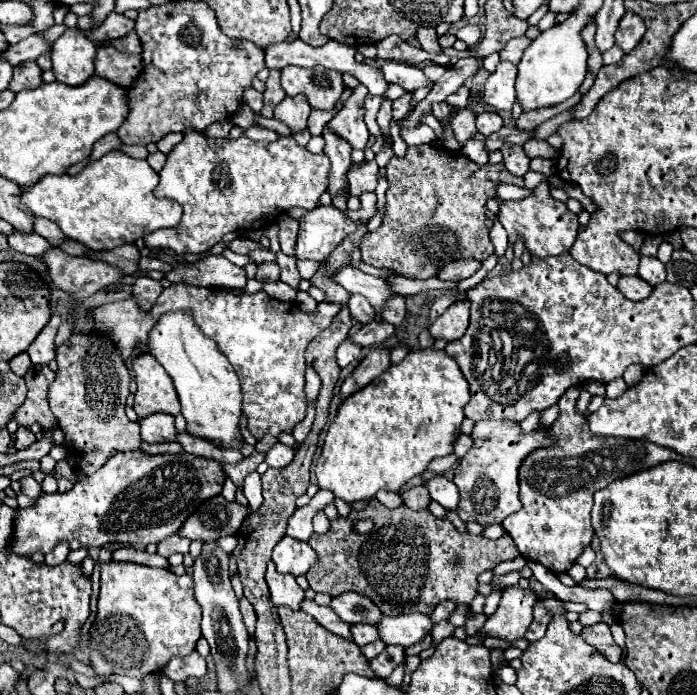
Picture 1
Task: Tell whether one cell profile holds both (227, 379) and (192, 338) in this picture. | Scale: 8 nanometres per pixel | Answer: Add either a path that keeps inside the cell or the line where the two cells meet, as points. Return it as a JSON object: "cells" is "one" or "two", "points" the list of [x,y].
{"cells":"one","points":[[202,363]]}

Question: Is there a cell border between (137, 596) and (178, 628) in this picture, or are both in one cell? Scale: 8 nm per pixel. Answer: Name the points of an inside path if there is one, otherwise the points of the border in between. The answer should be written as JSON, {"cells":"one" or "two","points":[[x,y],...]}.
{"cells":"one","points":[[163,602]]}

